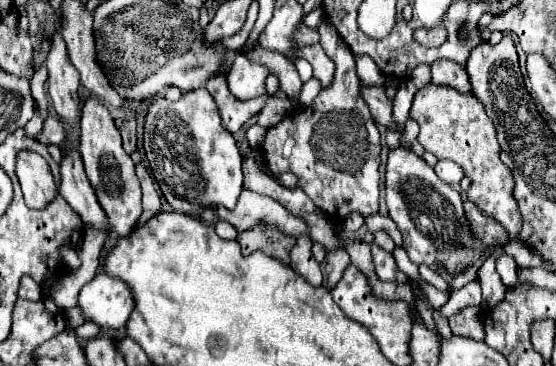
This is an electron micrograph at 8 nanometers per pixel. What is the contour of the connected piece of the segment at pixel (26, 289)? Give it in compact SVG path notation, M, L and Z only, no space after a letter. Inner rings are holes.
M23 275L21 285L19 285L19 297L27 299L27 301L39 301L41 299L41 287L29 275Z

